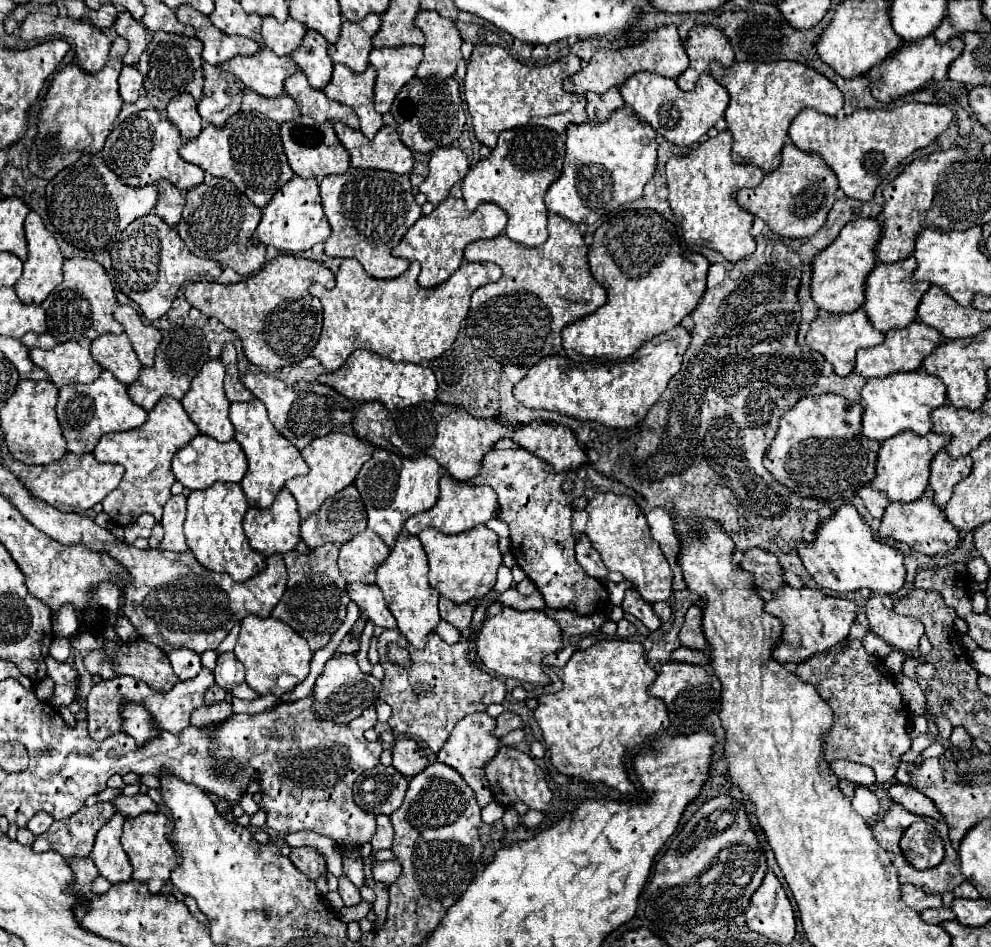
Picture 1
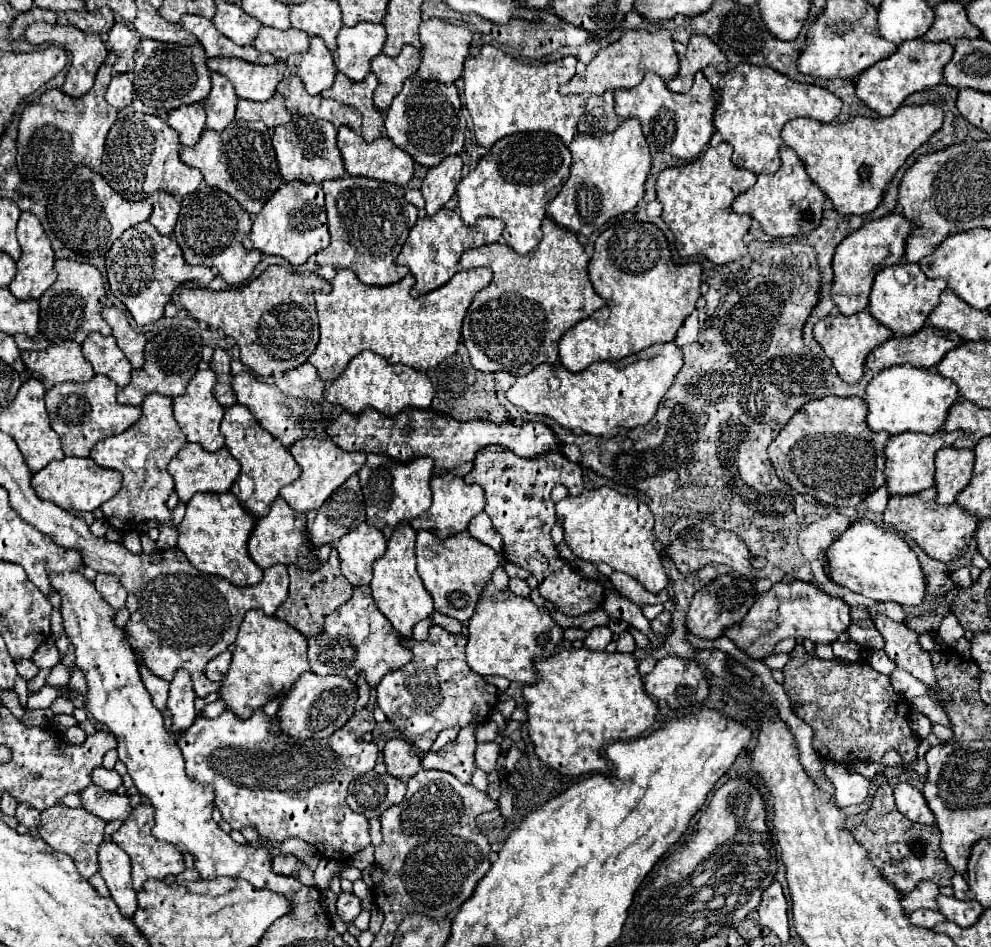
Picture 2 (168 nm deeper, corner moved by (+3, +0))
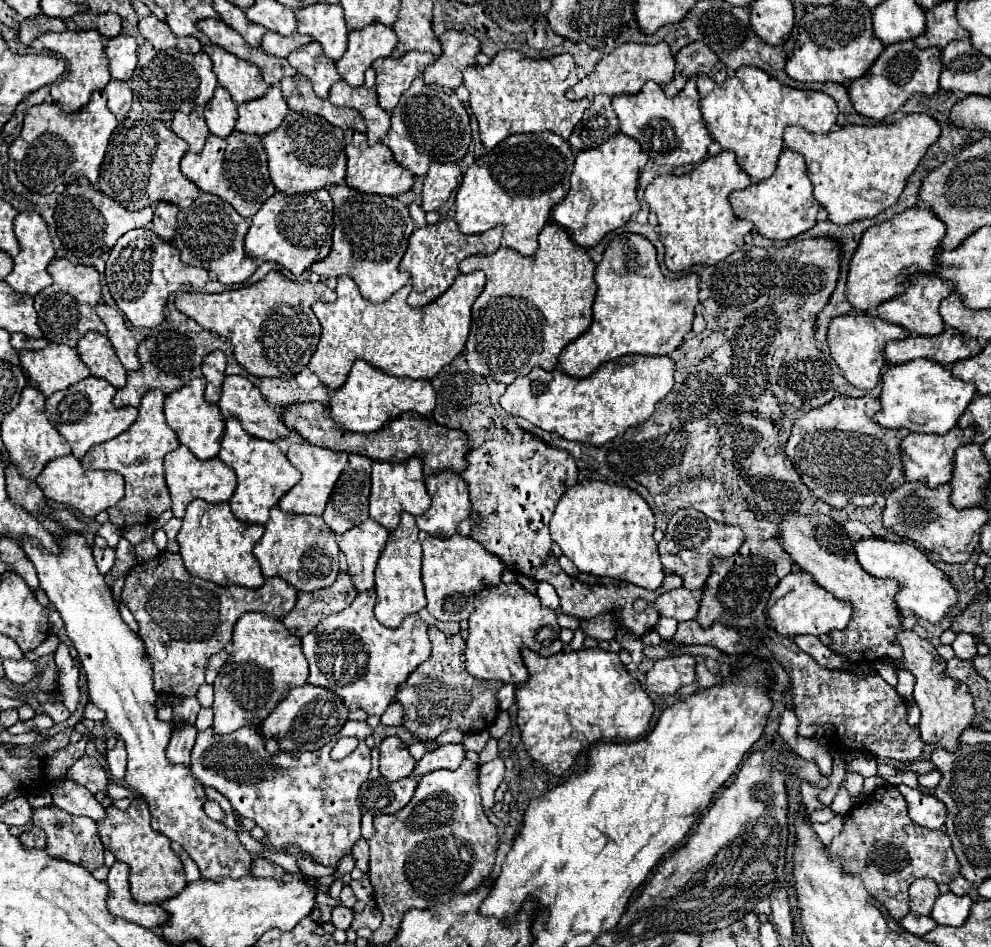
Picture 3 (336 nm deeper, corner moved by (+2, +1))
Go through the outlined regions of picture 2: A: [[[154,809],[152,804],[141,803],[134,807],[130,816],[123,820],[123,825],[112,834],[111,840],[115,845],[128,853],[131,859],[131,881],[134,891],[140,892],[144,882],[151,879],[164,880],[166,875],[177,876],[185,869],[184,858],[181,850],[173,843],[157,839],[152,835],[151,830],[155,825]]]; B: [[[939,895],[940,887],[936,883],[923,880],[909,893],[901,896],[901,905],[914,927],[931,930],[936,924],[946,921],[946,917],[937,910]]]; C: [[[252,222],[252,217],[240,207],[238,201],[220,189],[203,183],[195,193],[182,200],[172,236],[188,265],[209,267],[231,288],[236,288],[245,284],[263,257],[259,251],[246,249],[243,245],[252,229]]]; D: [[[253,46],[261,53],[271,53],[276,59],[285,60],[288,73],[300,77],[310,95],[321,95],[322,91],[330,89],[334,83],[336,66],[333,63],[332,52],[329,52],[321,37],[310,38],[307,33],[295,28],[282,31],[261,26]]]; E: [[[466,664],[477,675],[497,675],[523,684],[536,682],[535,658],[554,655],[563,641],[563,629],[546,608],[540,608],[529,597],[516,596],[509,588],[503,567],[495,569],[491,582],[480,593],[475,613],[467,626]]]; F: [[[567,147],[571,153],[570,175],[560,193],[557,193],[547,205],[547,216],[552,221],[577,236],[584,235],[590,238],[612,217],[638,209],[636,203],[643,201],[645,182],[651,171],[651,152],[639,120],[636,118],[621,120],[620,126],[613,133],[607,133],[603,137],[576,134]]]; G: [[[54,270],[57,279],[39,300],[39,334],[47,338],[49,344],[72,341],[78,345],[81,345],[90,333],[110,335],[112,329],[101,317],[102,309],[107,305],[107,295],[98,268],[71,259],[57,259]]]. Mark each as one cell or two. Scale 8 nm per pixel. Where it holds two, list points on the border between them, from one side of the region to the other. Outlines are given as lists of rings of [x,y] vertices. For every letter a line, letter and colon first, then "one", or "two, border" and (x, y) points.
A: one
B: two, border (936, 910), (918, 908), (907, 914)
C: one
D: two, border (310, 38), (308, 48), (305, 51), (293, 53), (287, 60)
E: one
F: one
G: one

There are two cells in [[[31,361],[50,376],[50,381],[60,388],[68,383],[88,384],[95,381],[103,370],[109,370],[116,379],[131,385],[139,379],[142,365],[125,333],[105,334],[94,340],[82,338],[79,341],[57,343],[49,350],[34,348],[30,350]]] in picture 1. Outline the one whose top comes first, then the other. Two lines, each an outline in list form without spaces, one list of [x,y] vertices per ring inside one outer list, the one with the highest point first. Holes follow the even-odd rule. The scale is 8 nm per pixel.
[[[125,333],[97,337],[91,342],[90,354],[98,365],[111,371],[124,385],[139,379],[142,365]]]
[[[92,340],[57,343],[49,350],[34,348],[30,350],[31,361],[50,376],[50,381],[60,388],[68,383],[88,384],[95,381],[103,368],[90,354]]]

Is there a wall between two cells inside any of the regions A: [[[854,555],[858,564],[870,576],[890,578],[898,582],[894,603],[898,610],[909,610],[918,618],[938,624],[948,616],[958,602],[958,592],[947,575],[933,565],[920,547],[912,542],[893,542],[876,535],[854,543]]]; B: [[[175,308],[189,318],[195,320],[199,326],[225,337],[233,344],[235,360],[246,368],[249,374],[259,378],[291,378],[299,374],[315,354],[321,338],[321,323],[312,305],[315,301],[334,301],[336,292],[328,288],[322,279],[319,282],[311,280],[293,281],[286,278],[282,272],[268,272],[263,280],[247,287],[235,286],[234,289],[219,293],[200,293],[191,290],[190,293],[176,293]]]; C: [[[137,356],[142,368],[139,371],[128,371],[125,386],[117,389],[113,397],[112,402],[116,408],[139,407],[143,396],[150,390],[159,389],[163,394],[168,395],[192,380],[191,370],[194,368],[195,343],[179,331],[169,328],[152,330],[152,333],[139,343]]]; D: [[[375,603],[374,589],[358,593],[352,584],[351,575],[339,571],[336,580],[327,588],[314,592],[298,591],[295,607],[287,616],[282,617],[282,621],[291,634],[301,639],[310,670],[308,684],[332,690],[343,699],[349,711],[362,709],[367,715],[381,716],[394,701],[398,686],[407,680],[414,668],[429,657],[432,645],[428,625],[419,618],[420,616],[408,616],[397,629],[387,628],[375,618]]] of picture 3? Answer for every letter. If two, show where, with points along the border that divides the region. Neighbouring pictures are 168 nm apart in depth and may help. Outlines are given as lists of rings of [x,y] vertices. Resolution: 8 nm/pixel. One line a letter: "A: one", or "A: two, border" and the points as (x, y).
A: one
B: one
C: one
D: two, border (357, 592), (349, 605), (324, 616), (301, 639)

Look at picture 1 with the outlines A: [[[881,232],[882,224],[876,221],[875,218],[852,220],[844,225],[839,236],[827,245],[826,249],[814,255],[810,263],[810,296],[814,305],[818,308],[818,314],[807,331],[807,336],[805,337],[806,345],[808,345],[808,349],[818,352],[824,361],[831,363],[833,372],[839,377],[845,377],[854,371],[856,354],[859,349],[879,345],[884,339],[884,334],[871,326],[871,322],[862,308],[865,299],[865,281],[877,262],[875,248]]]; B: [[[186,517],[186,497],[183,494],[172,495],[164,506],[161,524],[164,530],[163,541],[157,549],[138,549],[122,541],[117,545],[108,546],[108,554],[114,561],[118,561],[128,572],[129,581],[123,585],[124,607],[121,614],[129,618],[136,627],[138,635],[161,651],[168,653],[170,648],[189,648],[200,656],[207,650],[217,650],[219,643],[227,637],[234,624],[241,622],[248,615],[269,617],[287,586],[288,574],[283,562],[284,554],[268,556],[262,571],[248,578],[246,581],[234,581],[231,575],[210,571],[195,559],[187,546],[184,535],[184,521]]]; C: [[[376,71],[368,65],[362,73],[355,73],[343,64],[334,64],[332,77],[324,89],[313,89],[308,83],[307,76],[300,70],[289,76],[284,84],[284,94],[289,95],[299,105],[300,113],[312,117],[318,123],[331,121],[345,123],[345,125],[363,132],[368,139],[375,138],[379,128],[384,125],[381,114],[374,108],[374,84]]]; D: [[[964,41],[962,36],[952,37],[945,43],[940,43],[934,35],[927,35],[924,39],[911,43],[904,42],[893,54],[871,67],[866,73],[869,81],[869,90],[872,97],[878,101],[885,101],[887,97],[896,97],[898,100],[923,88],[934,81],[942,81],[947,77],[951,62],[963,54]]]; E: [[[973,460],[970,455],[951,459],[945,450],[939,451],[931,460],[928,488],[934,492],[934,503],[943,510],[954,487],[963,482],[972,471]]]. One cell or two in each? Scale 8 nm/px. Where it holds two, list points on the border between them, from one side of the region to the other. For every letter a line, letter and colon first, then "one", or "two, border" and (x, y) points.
A: two, border (861, 308), (856, 308), (851, 312), (839, 313), (818, 310)
B: two, border (158, 548), (174, 552), (190, 550)
C: two, border (321, 90), (335, 101), (347, 104), (356, 115), (360, 129)
D: one
E: one

